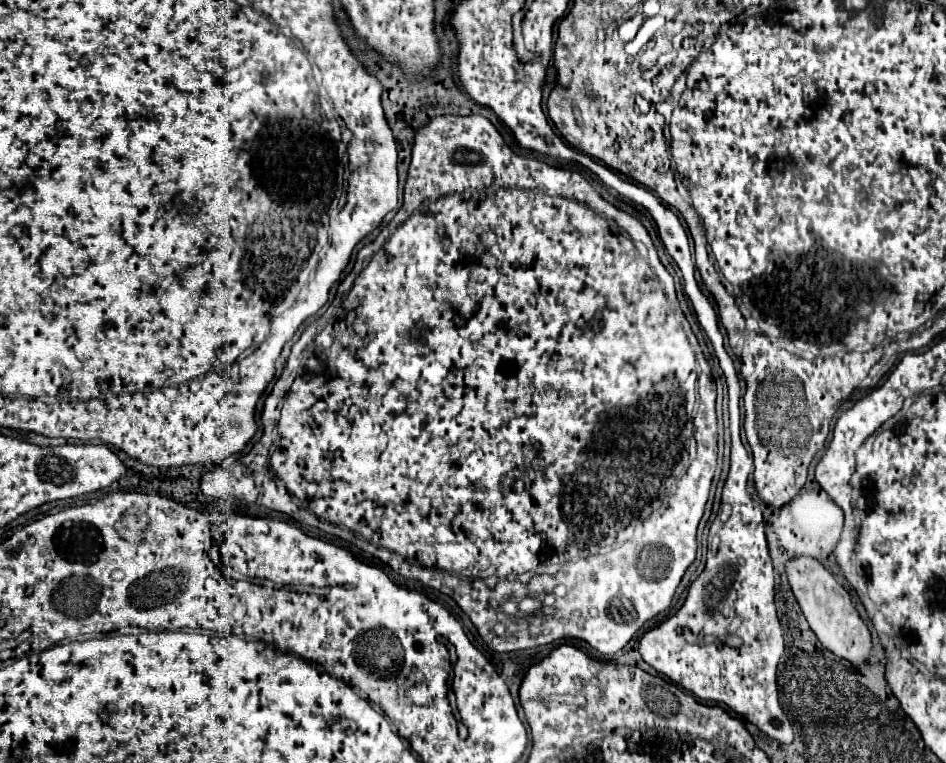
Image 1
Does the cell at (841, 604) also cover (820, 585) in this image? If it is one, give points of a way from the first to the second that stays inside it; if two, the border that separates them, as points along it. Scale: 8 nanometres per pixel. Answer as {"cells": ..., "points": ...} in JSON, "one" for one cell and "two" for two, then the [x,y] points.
{"cells":"one","points":[[825,595]]}

